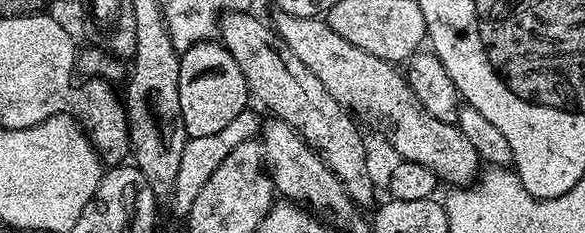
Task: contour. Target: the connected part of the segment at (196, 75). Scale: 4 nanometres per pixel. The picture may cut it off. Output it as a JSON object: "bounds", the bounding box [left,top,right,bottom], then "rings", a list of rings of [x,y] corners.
{"bounds":[178,39,250,137],"rings":[[[212,39],[200,41],[180,53],[178,99],[182,103],[182,123],[189,137],[214,135],[214,131],[222,131],[234,115],[250,105],[248,84],[242,71],[238,71],[238,63],[234,63],[230,51],[226,51],[223,44]]]}

